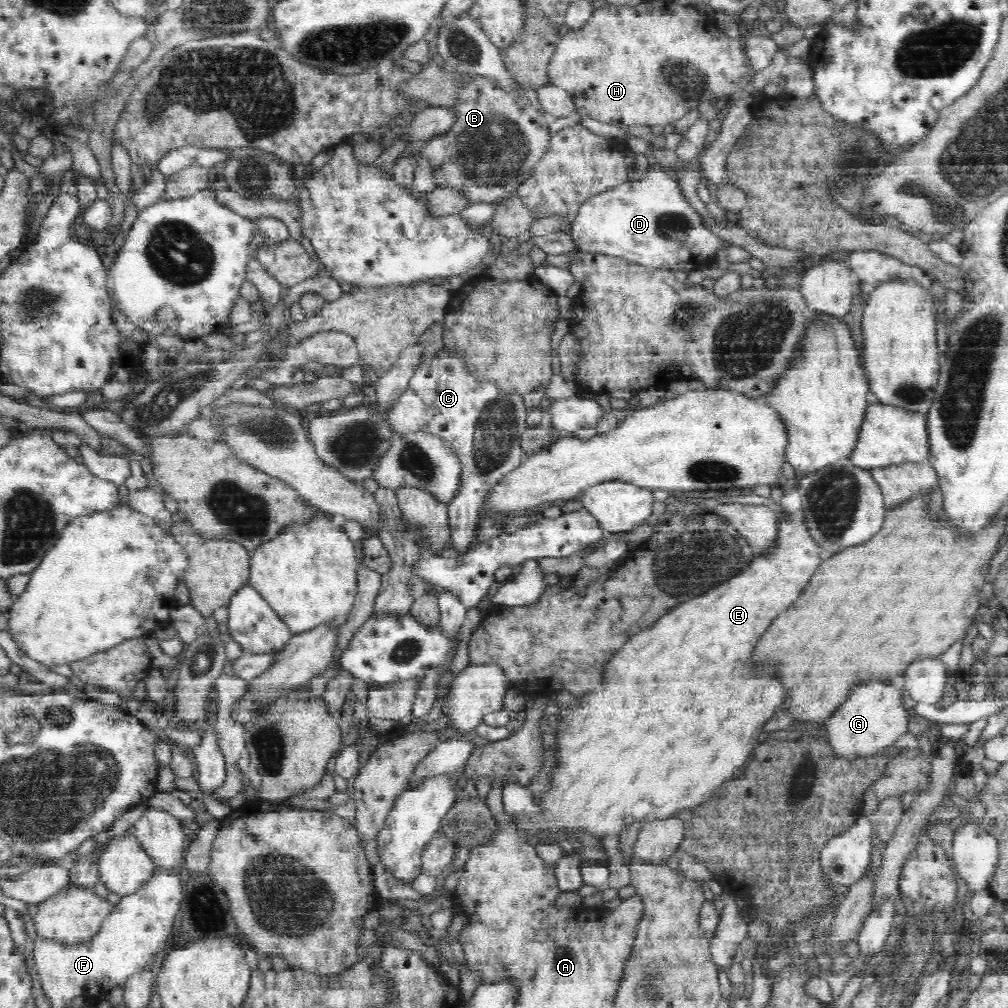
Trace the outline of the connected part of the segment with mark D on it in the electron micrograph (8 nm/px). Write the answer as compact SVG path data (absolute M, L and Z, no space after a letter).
M655 164L651 165L642 180L632 180L626 185L608 190L607 192L598 194L595 197L588 198L588 200L584 202L582 206L580 206L578 216L576 216L575 226L572 228L572 233L570 235L571 240L575 243L576 248L582 250L583 252L621 256L627 258L630 262L636 262L647 267L663 269L674 269L674 266L676 266L678 262L692 262L695 267L700 269L703 267L708 267L710 265L710 261L713 261L714 257L718 253L719 244L723 241L717 234L713 233L710 229L702 225L700 216L682 195L682 191L680 190L680 186L678 186L674 174L664 172L662 167Z

